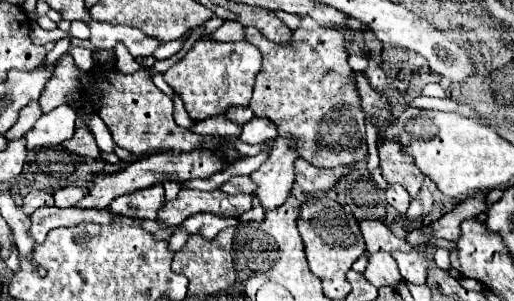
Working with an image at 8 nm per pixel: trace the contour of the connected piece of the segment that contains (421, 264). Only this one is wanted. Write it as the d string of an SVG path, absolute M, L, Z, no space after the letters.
M426 244L424 252L412 252L412 254L392 254L392 258L398 262L400 274L406 282L412 284L426 284L426 274L428 274L428 258L432 258L436 252L436 246Z

